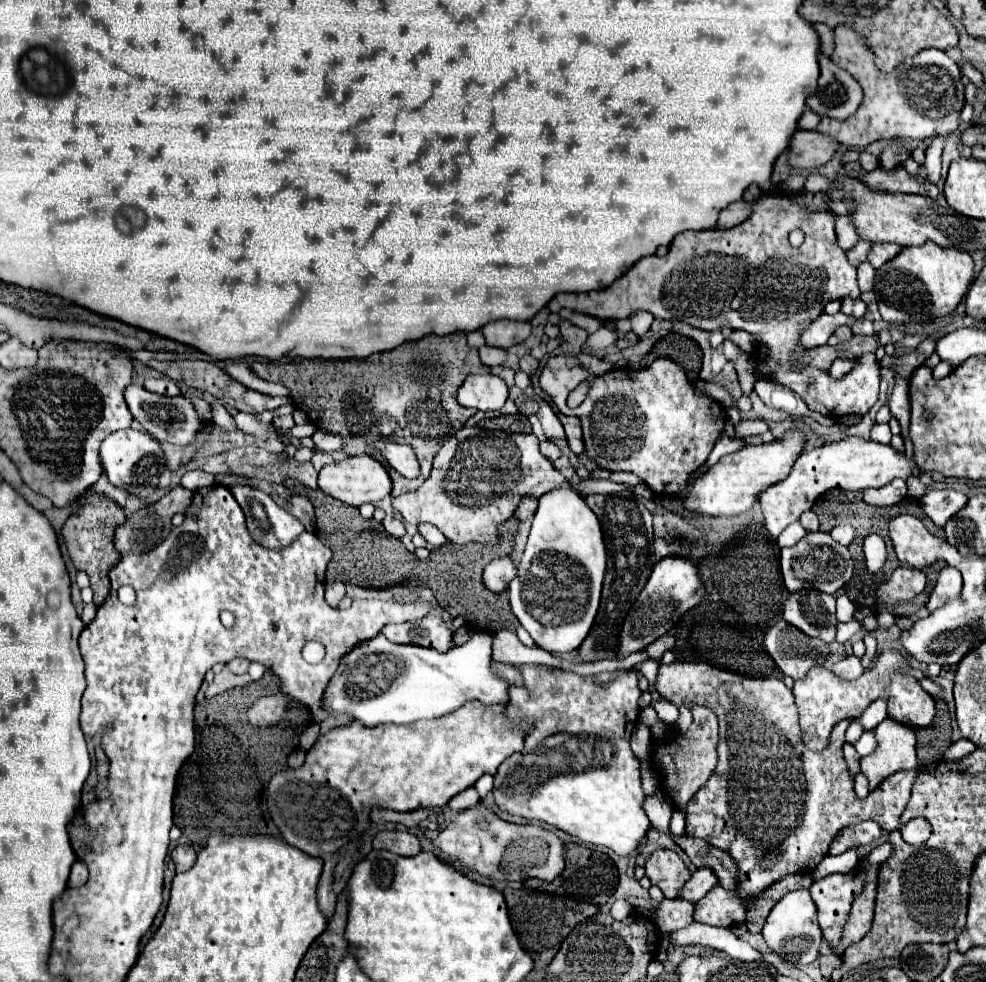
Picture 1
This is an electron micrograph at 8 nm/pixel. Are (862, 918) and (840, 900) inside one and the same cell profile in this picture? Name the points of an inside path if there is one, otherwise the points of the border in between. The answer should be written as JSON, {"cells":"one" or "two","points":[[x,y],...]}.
{"cells":"two","points":[[831,945],[838,945],[841,942],[842,928],[848,919],[851,903],[862,891],[863,883],[865,882],[865,866]]}

